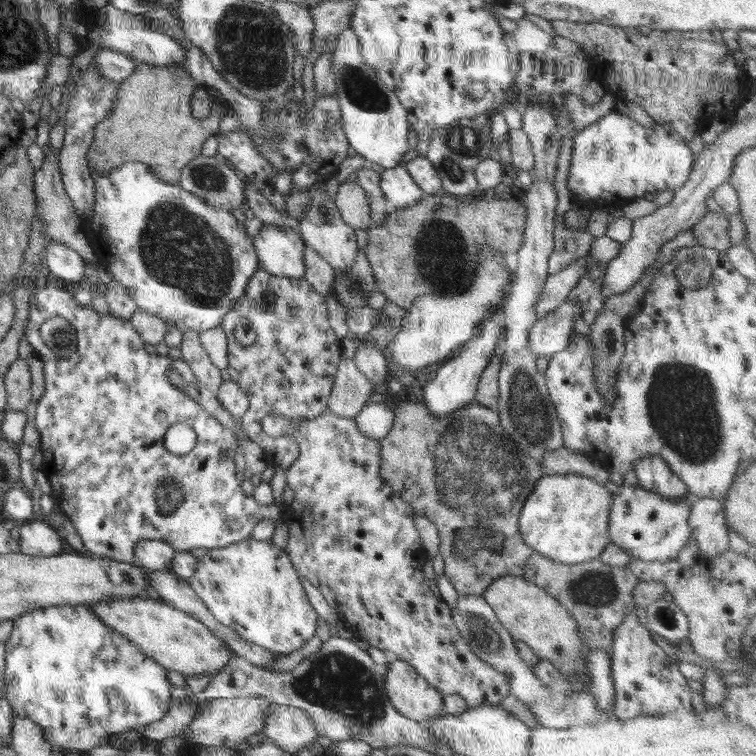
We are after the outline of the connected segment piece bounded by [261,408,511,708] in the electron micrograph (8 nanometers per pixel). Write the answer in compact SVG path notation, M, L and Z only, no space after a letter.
M328 408L314 420L295 422L272 414L264 418L261 425L264 434L290 435L298 443L298 458L285 469L287 486L294 490L289 506L290 512L296 514L296 521L289 526L290 537L284 550L299 576L316 586L329 606L336 610L343 629L384 651L390 658L411 664L443 696L458 694L469 708L500 705L500 700L510 694L509 680L474 654L460 636L450 608L424 581L422 566L429 558L414 526L416 514L379 475L381 441L364 436L354 418L332 414Z

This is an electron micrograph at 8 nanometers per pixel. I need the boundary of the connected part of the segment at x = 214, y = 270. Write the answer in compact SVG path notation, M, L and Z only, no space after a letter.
M140 161L125 162L118 166L117 169L103 175L92 171L91 177L95 182L95 201L90 216L81 219L81 231L84 232L84 235L90 241L90 245L93 246L98 262L104 270L112 274L113 280L122 283L129 290L129 293L132 294L132 299L137 305L137 309L158 315L164 321L172 320L177 328L182 331L192 329L200 332L218 326L222 322L224 315L230 312L230 310L234 310L238 300L246 294L246 285L250 278L252 278L252 274L261 269L258 255L254 251L253 237L248 236L243 223L240 223L229 210L212 206L198 195L184 190L179 184L164 182L161 178L158 178L158 175L153 170L150 170L148 165Z

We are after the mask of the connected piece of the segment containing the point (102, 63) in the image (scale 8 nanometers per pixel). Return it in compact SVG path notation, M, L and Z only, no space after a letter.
M110 49L99 50L91 62L99 70L99 74L103 74L107 80L113 80L119 84L122 84L123 80L134 72L138 64L141 64L130 58L125 52Z

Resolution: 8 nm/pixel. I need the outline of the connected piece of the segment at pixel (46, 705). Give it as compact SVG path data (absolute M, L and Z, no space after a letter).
M60 605L49 606L31 610L20 615L12 620L13 629L10 636L4 642L5 646L5 677L6 677L6 692L5 696L8 699L13 714L20 718L28 718L34 724L38 724L43 732L43 738L52 745L56 751L69 752L76 750L78 753L86 754L94 748L108 745L110 735L117 733L129 732L129 730L141 730L158 720L162 720L168 714L173 704L171 695L172 684L166 677L166 671L162 665L148 658L137 644L128 640L125 636L115 632L113 628L106 626L94 613L88 605Z

